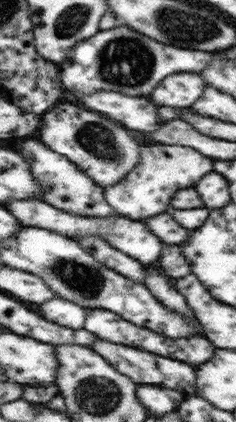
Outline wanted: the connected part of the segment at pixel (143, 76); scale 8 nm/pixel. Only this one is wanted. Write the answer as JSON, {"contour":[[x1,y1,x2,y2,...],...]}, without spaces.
{"contour":[[120,25,106,31,100,30,84,42,78,42,66,56,64,62,57,64,66,91,82,95,92,95,96,91,120,91,132,97,148,95,170,73,182,71,202,75,206,65,212,61,212,53,162,45]]}

